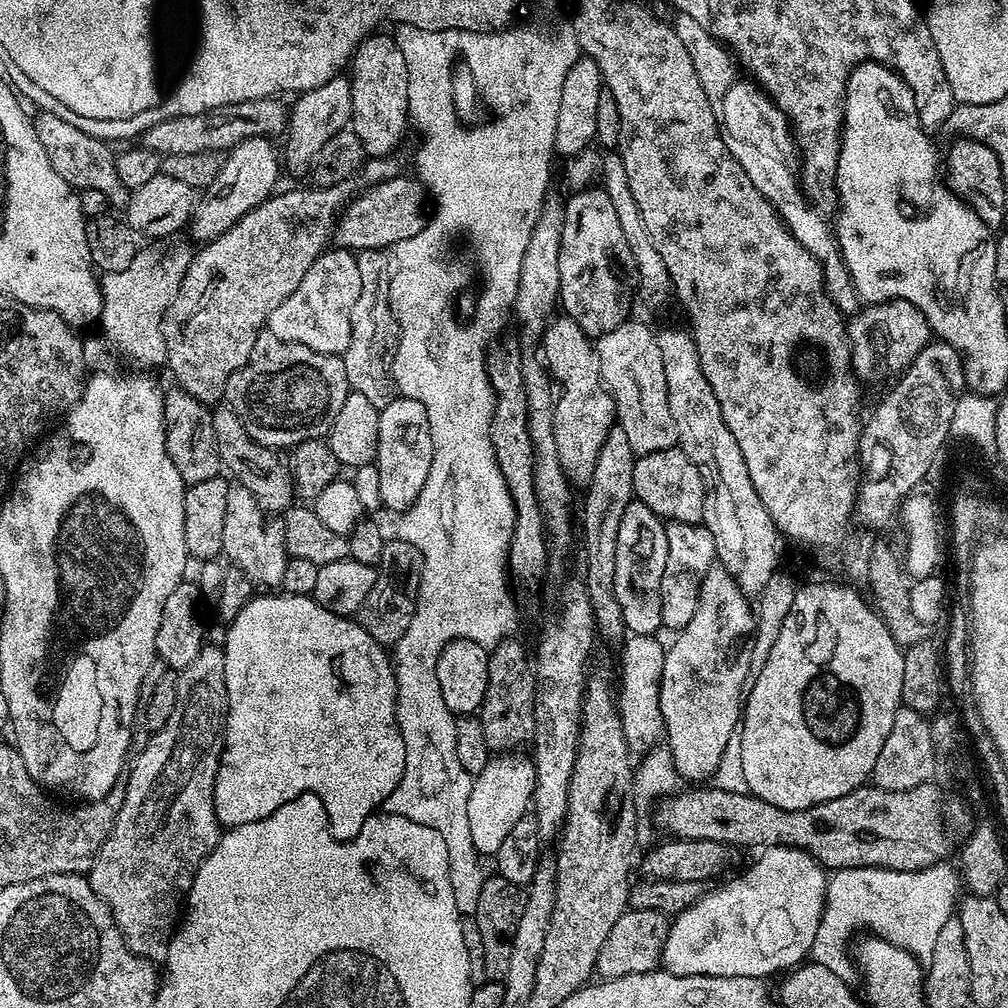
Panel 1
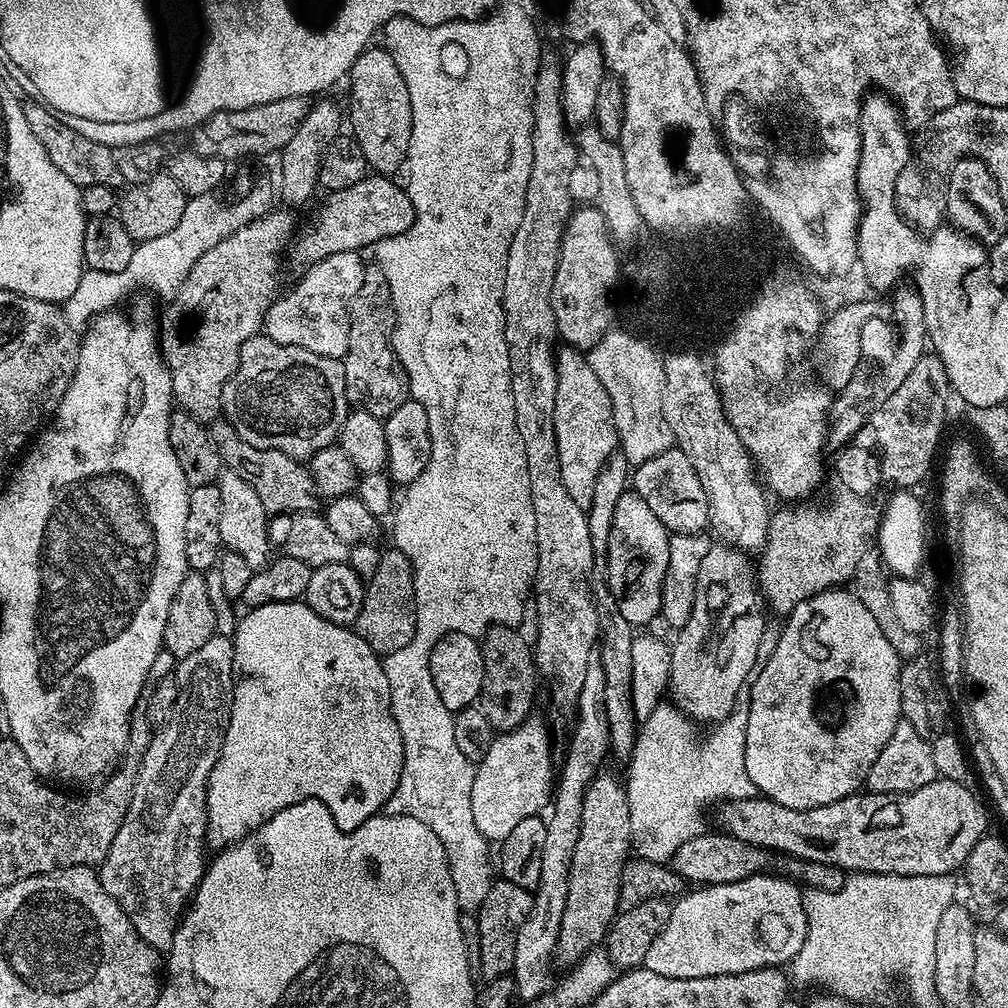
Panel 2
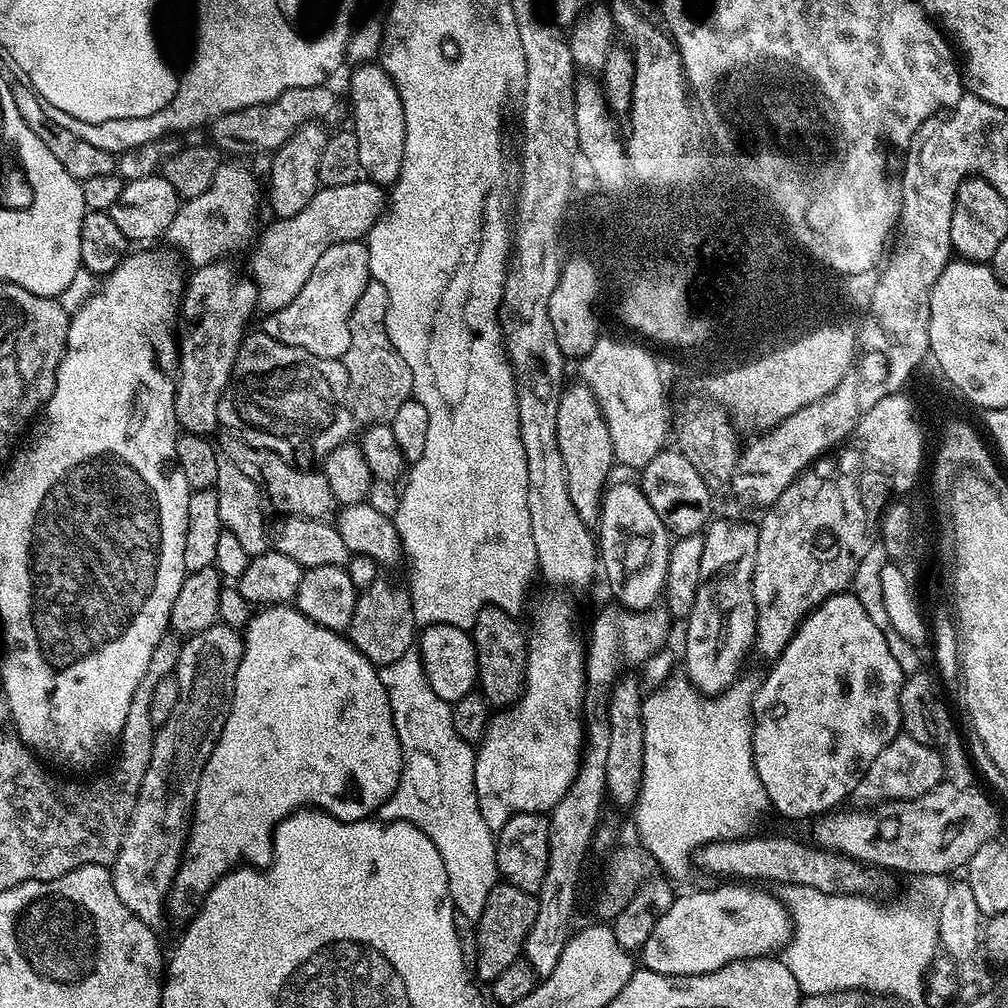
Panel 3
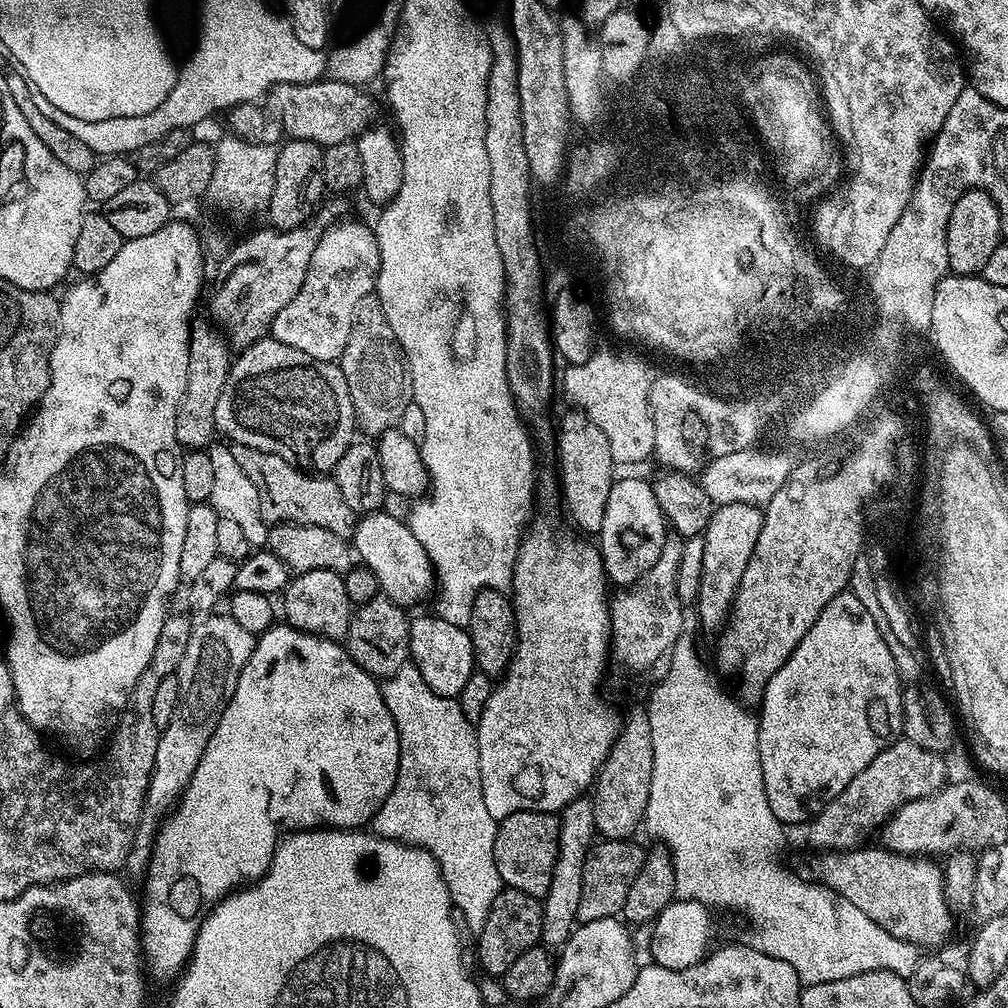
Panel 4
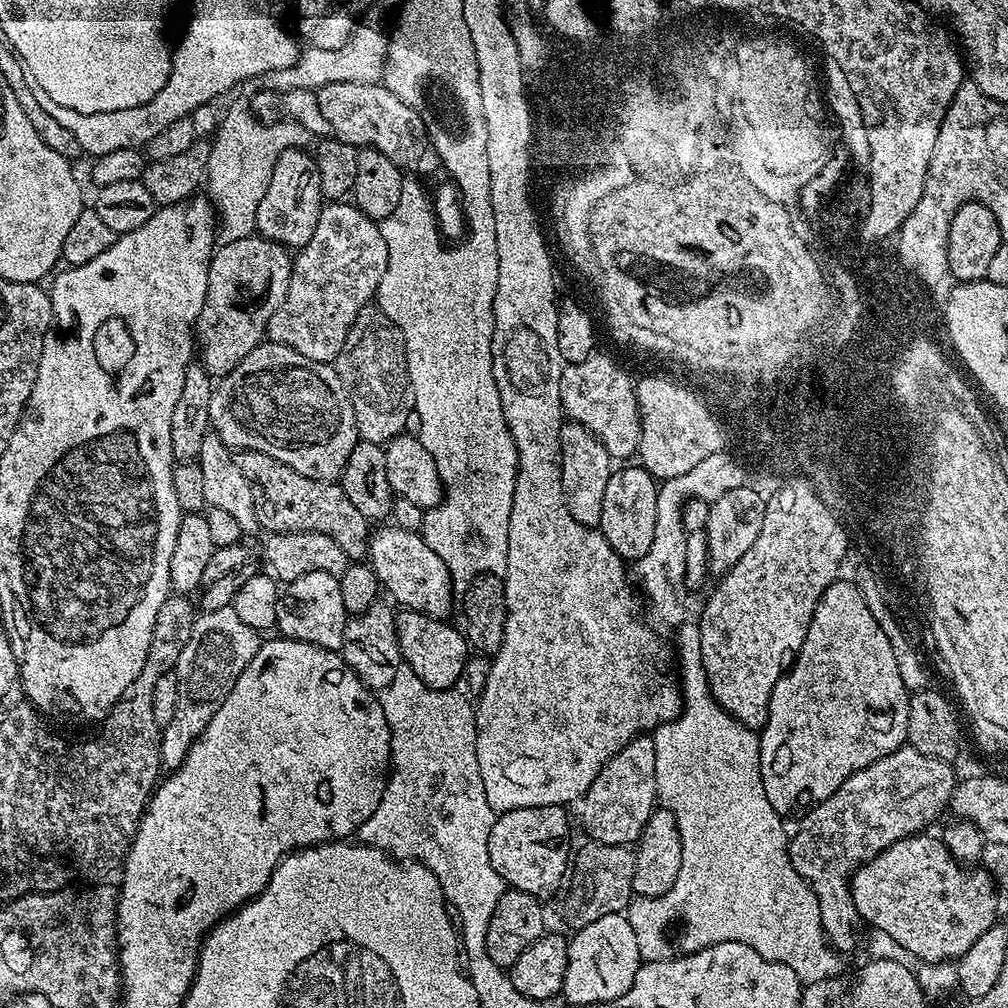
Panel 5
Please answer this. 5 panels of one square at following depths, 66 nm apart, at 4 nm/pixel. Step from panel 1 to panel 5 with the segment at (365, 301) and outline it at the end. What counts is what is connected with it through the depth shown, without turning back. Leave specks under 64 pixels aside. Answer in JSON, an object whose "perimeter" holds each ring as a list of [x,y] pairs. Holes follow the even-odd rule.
{"perimeter":[[[369,306],[358,314],[354,326],[350,326],[350,334],[346,334],[342,350],[336,355],[334,367],[354,406],[359,439],[387,446],[407,429],[414,405],[404,345],[400,329],[386,318],[379,306]]]}

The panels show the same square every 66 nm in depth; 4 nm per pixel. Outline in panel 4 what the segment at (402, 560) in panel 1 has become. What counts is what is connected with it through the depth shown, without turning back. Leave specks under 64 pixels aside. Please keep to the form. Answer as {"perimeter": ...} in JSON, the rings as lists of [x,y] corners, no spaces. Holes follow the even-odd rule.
{"perimeter":[[[379,594],[353,611],[348,633],[342,641],[348,649],[350,658],[362,666],[372,676],[387,678],[409,663],[408,654],[408,621],[409,613],[390,598]]]}

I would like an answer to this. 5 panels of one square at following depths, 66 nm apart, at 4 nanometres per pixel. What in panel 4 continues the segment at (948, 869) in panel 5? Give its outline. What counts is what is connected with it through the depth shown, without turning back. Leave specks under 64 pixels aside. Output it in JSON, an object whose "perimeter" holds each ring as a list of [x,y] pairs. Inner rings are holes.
{"perimeter":[[[880,846],[868,847],[812,854],[816,856],[798,868],[798,875],[827,888],[841,900],[850,902],[850,906],[858,906],[870,922],[878,922],[878,926],[899,940],[909,940],[917,949],[936,950],[947,945],[952,936],[954,912],[945,900],[941,865],[932,858],[903,856]]]}

